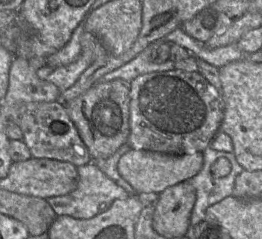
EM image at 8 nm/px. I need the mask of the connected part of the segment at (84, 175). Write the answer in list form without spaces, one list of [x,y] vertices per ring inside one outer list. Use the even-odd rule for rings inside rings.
[[[122,145],[115,153],[105,159],[77,167],[79,182],[77,188],[63,196],[46,199],[57,216],[68,215],[76,219],[90,219],[106,211],[115,200],[127,199],[129,194],[136,195],[135,189],[118,172],[118,162],[131,147]]]

